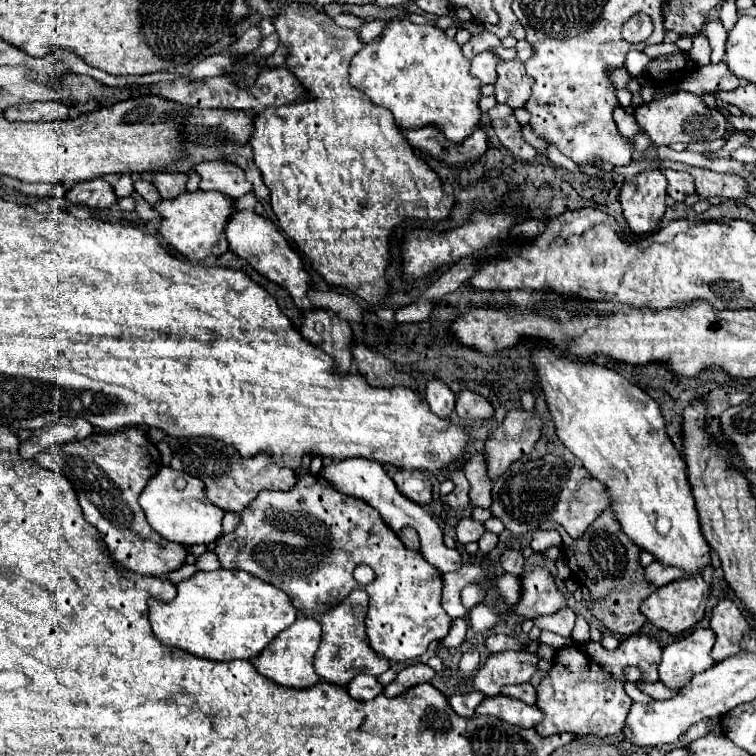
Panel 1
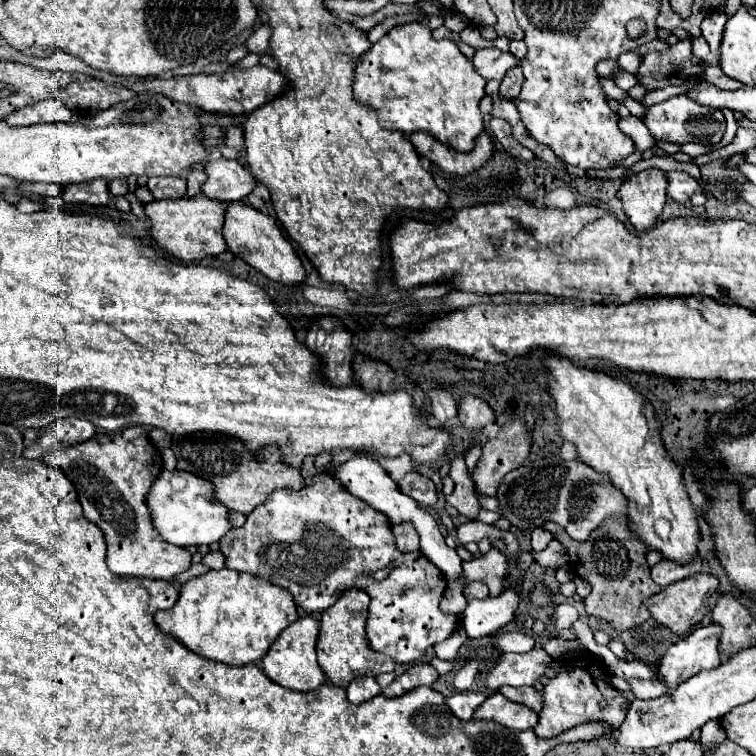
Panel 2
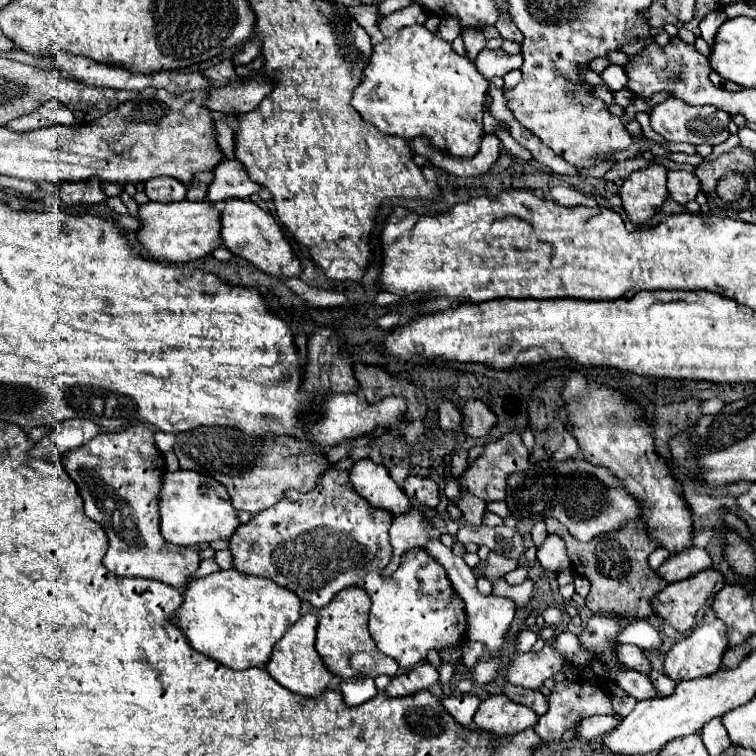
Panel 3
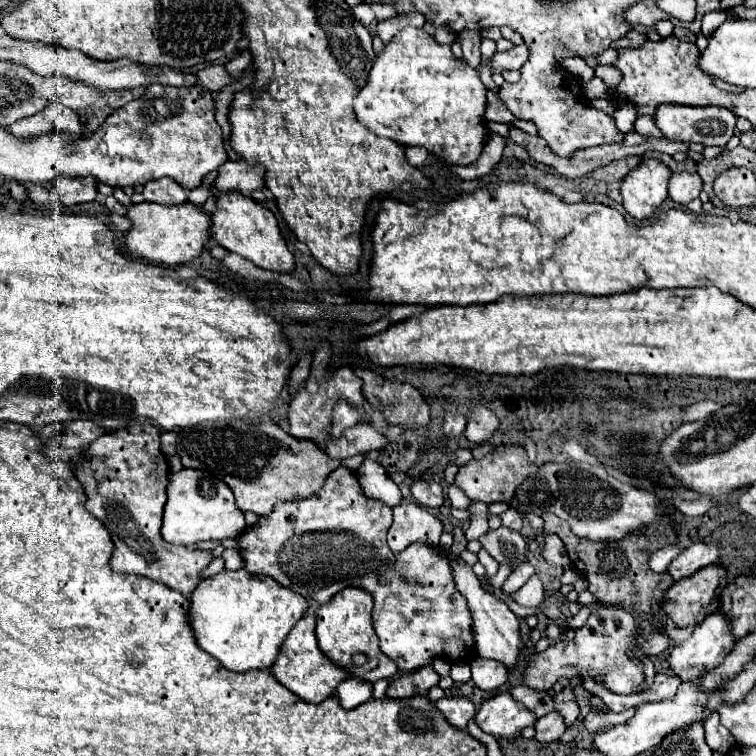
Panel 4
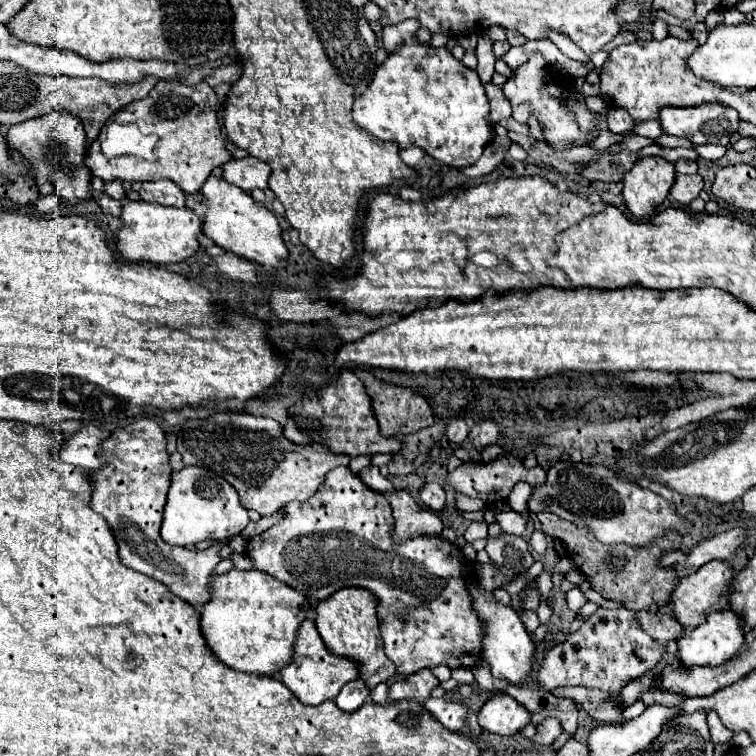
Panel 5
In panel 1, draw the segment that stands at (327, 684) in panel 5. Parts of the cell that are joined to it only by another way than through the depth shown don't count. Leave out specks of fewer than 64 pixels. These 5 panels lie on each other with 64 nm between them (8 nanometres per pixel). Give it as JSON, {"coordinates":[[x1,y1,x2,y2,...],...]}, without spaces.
{"coordinates":[[298,618,288,630,282,630,268,648,264,648,264,654,260,654,260,658,256,658,254,666,256,670,270,678,272,682,286,686,286,688,310,688,314,686,320,676,314,670,314,654,320,642,320,624,312,618]]}

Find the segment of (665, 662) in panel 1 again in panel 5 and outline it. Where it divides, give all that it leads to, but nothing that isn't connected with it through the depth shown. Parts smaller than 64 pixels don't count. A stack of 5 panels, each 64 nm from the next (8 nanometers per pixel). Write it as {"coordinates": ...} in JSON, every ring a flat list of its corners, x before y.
{"coordinates":[[720,610,706,618,704,624,694,628,688,636,680,638,680,656,684,666,720,666,728,662,728,658,734,658,744,648,744,622,742,616,734,610]]}

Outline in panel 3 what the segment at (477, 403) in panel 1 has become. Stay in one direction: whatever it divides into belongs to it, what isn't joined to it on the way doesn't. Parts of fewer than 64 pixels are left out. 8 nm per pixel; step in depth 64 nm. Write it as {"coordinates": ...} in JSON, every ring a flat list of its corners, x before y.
{"coordinates":[[468,400,466,408,462,410,464,422,462,422,462,430,470,436,470,438,486,438,490,434,490,430,496,426,496,416,492,410,488,410,486,404,482,404,480,400]]}

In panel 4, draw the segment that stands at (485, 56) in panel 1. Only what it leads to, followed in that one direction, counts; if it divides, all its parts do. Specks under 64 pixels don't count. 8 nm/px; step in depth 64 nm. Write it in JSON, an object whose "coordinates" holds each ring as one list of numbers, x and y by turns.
{"coordinates":[[512,46,508,52,496,52,492,56,492,72,502,70,520,70,522,64,528,60,528,46]]}

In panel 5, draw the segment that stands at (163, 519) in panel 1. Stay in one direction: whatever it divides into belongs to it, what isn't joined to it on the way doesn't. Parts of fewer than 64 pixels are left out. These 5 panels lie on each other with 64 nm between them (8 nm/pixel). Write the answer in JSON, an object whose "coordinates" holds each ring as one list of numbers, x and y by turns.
{"coordinates":[[186,466,172,474,172,486,168,490,168,502,164,506,164,520,160,528,160,536,166,544,194,548,202,540,228,540,238,536,248,522,248,512,240,504,234,486,218,474,200,466]]}

